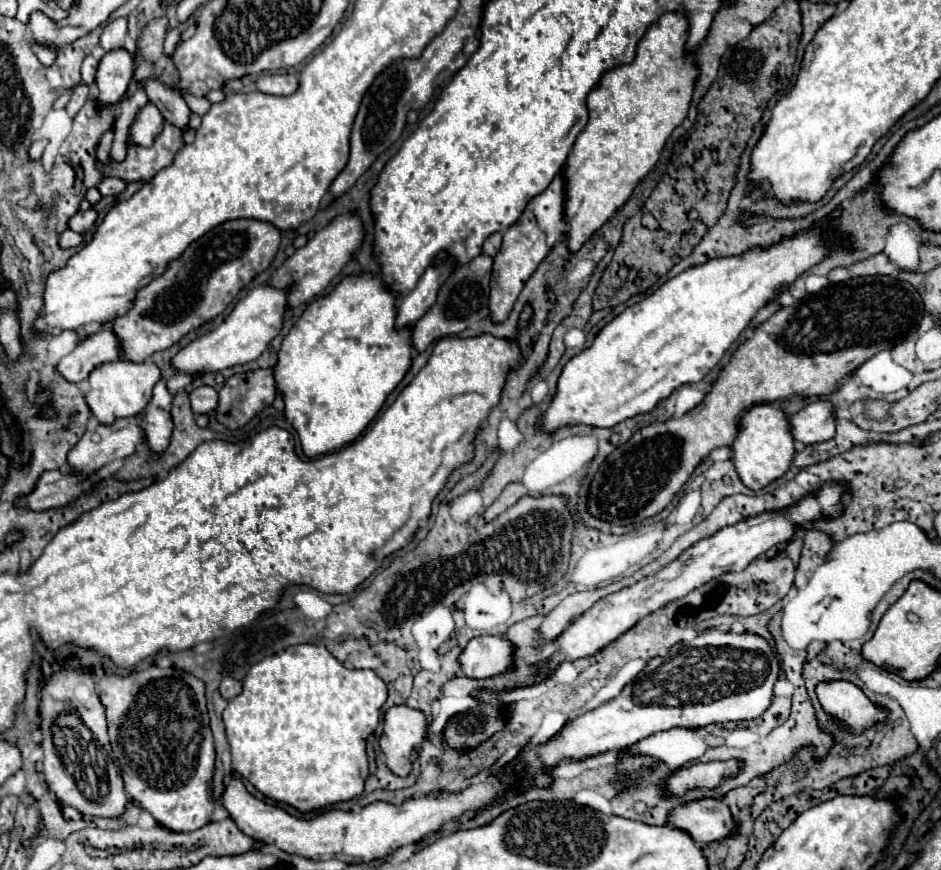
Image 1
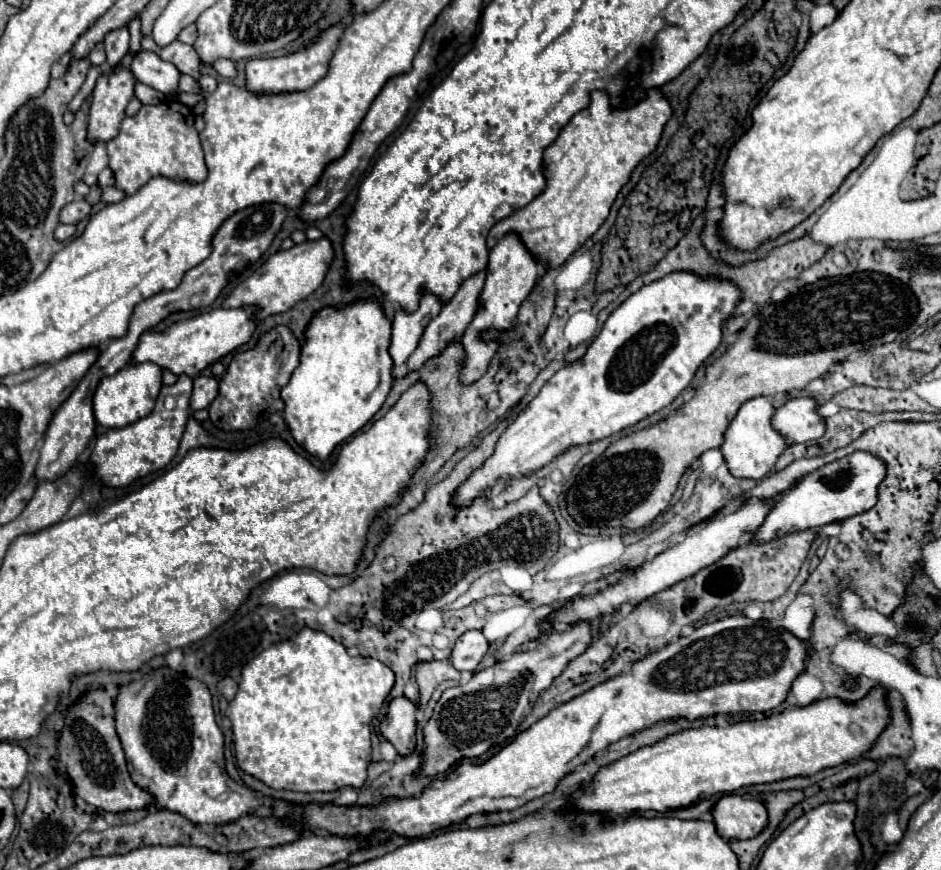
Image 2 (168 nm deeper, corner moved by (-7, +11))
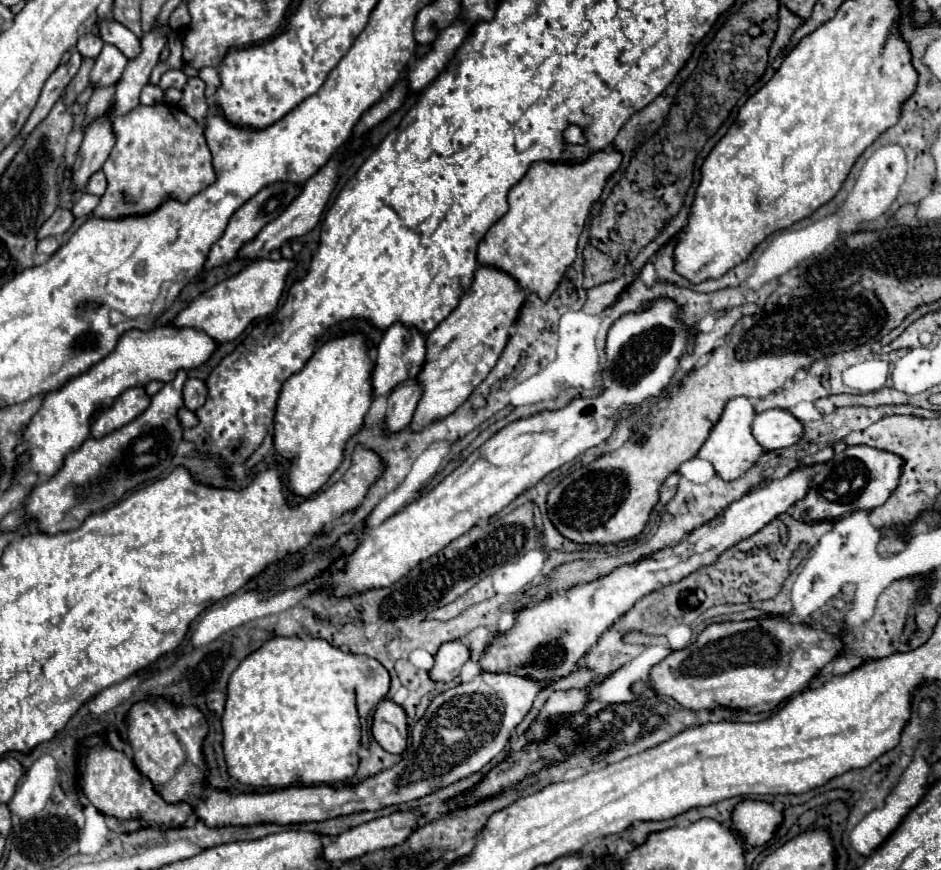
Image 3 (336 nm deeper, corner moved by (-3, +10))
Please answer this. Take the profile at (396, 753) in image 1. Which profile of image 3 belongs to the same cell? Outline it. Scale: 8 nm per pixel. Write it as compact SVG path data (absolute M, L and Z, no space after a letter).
M390 699L380 701L374 713L372 735L388 753L404 753L408 747L408 717L404 709Z

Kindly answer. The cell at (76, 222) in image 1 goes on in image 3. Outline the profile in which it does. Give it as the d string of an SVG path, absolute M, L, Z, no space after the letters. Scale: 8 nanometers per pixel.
M58 207L54 211L54 215L38 229L38 239L44 239L48 235L62 235L70 229L70 225L74 223L74 215L70 209L62 209Z

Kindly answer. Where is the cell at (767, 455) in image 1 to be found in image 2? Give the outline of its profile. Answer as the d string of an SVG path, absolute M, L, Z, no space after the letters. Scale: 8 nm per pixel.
M750 398L740 406L734 420L730 422L728 430L724 432L724 442L720 446L720 452L728 464L728 470L736 478L754 478L760 480L768 474L768 470L774 466L778 456L784 452L788 442L770 426L770 416L774 408L768 402L768 398Z

